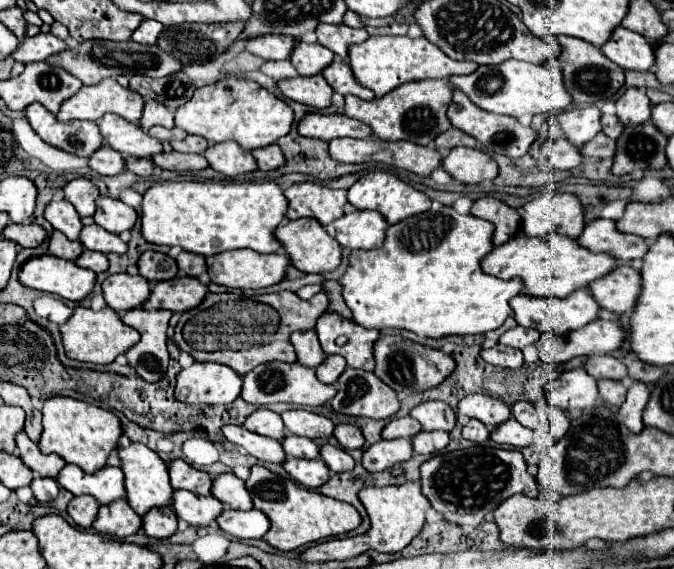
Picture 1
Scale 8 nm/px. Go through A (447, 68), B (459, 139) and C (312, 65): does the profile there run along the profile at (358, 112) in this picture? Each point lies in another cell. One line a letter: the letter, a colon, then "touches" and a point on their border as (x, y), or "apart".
A: touches (411, 81)
B: touches (441, 133)
C: apart

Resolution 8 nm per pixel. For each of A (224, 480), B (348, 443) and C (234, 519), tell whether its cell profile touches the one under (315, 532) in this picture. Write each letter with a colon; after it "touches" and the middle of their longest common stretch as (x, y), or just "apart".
A: touches (249, 493)
B: apart
C: touches (268, 519)

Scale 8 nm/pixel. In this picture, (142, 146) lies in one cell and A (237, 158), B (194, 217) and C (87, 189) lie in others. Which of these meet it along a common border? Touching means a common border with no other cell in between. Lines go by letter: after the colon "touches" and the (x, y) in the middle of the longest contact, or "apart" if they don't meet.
A: apart
B: apart
C: apart

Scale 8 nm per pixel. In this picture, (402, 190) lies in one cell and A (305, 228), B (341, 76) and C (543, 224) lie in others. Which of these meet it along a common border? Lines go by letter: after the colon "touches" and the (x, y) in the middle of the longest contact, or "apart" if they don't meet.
A: apart
B: apart
C: apart

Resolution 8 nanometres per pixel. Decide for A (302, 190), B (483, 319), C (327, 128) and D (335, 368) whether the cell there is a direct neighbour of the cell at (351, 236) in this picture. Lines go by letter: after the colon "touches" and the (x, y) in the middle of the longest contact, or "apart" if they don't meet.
A: touches (338, 217)
B: touches (374, 248)
C: apart
D: apart

